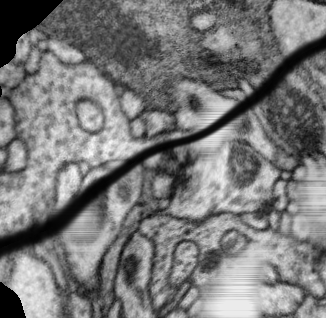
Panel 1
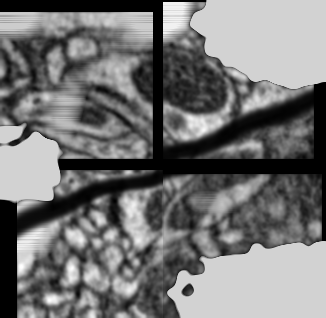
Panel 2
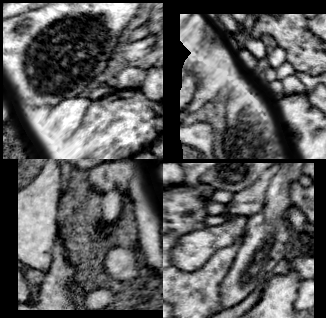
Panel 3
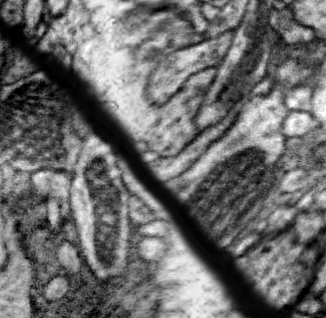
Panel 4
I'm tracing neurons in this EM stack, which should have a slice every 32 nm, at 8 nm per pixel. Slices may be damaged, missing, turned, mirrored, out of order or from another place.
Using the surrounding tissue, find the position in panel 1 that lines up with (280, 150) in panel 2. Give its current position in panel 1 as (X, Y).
(158, 67)

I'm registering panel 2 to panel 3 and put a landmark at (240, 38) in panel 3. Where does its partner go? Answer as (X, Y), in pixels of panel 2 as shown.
(77, 292)

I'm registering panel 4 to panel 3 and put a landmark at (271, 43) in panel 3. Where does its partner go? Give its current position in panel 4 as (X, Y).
(61, 51)

